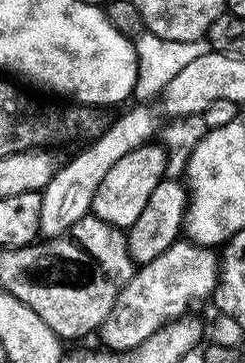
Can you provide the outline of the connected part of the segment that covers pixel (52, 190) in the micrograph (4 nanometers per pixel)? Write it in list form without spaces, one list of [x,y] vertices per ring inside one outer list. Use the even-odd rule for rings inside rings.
[[[138,104],[135,107],[135,110],[128,111],[119,122],[114,122],[111,126],[109,123],[109,126],[102,134],[89,143],[90,147],[76,155],[67,166],[59,165],[55,169],[52,180],[48,183],[45,190],[41,191],[42,216],[40,218],[40,234],[43,239],[57,238],[69,231],[72,224],[87,217],[91,213],[90,205],[96,196],[96,188],[100,188],[100,180],[104,180],[104,176],[108,176],[108,168],[112,168],[112,164],[116,164],[116,160],[128,156],[128,152],[147,145],[153,139],[150,138],[154,134],[153,116],[146,111],[147,107],[145,105]]]

